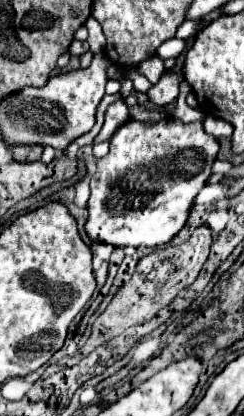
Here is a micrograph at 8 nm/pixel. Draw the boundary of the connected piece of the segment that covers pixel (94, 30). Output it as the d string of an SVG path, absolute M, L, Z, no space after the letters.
M92 17L86 21L86 27L88 27L88 45L90 45L90 51L92 53L98 53L104 49L104 35L102 35L102 29L98 23L92 21Z

